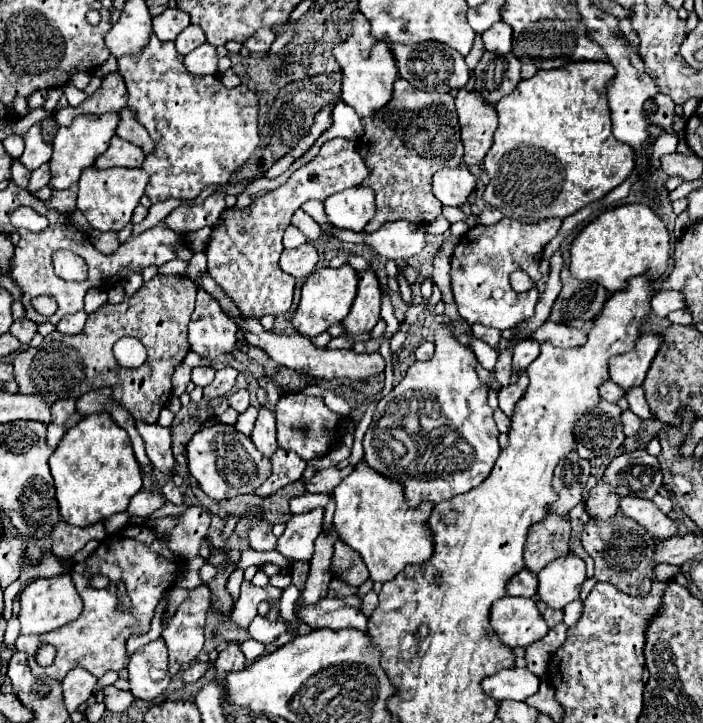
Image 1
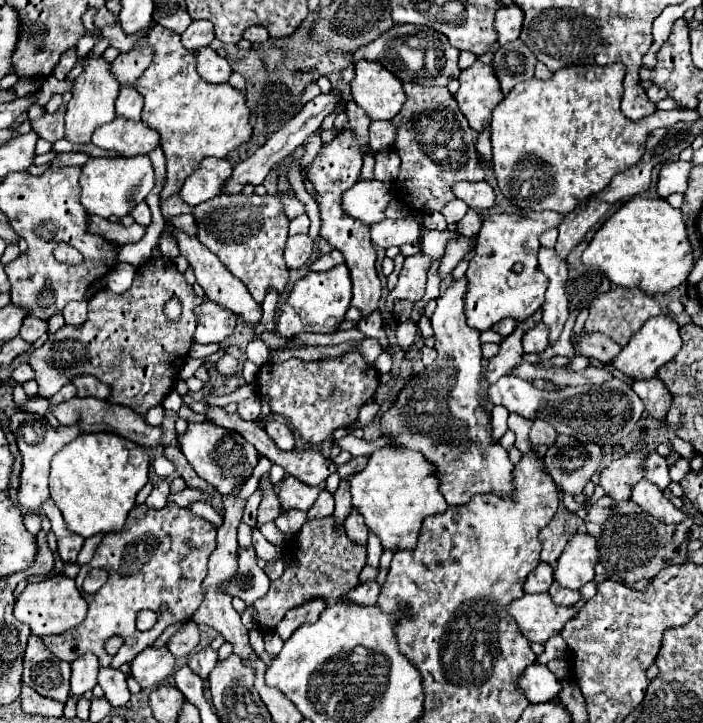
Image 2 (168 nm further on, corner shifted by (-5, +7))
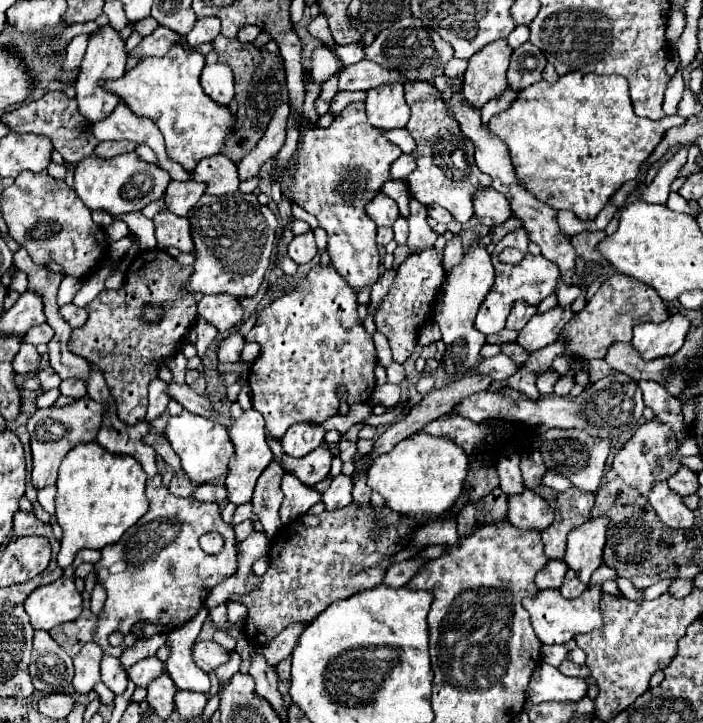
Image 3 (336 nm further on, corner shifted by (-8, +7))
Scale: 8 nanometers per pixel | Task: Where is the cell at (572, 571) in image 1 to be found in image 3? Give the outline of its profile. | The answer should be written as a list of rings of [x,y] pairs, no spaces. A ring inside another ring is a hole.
[[[592,517],[568,533],[568,549],[564,561],[584,583],[588,583],[592,573],[602,565],[602,549],[606,543],[608,523],[608,517]]]

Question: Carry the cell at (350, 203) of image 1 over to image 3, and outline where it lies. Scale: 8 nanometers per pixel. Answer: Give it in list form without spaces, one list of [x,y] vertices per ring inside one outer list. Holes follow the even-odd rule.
[[[378,193],[366,207],[370,219],[376,223],[376,225],[384,225],[384,227],[392,227],[394,221],[400,217],[400,211],[398,211],[398,205],[394,199],[390,199],[388,195],[384,193]]]

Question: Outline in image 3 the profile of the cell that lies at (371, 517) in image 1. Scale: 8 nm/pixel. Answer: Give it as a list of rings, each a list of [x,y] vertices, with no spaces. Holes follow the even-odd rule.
[[[422,431],[394,445],[390,453],[376,457],[368,469],[368,485],[386,499],[390,509],[422,521],[426,513],[440,515],[454,505],[466,481],[466,465],[468,455],[450,437],[434,437]]]

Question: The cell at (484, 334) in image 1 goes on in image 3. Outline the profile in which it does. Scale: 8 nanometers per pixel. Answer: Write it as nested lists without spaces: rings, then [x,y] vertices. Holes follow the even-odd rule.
[[[516,303],[508,315],[508,321],[506,321],[506,329],[514,329],[514,331],[520,331],[530,319],[532,315],[538,311],[538,307],[534,305],[528,305],[528,303]]]

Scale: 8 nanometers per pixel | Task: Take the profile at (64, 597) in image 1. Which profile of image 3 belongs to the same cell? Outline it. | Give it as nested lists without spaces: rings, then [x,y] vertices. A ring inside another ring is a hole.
[[[74,577],[58,579],[38,587],[26,601],[24,609],[34,629],[50,631],[56,625],[74,621],[82,611],[82,597],[76,591]]]

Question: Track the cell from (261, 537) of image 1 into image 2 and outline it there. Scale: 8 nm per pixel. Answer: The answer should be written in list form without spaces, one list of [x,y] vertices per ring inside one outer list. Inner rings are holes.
[[[269,477],[261,479],[261,487],[265,489],[265,493],[263,493],[263,501],[259,505],[257,523],[269,523],[281,515],[281,505],[279,505],[279,497],[273,493],[273,485],[271,485]]]

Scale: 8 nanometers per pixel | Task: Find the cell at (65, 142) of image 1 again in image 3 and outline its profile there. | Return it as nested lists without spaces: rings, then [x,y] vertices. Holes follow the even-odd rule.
[[[110,23],[100,27],[96,31],[96,35],[88,43],[88,49],[86,49],[84,61],[80,65],[80,73],[78,73],[78,79],[76,79],[74,87],[76,87],[76,101],[78,101],[80,113],[86,119],[90,119],[92,123],[108,117],[112,113],[112,109],[118,105],[118,101],[120,101],[114,93],[104,91],[98,83],[100,81],[114,81],[114,79],[120,79],[124,75],[124,65],[126,65],[126,55],[128,55],[124,43],[126,41],[120,37],[120,33]]]

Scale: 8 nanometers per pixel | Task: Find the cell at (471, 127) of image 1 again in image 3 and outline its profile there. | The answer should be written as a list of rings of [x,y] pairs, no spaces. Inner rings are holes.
[[[504,39],[486,45],[480,49],[480,53],[474,53],[470,57],[462,87],[462,95],[468,105],[480,109],[484,103],[498,97],[508,87],[506,71],[510,65],[510,55],[512,47],[508,47],[508,41]]]

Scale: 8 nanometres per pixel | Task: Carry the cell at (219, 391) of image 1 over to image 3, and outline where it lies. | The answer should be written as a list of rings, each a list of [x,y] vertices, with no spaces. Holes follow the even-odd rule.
[[[238,331],[230,333],[218,345],[218,361],[220,363],[238,363],[242,347],[244,347],[244,337]]]

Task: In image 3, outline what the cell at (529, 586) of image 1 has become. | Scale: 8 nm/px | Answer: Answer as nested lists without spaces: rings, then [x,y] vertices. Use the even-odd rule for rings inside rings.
[[[548,561],[546,567],[536,573],[538,589],[560,589],[566,571],[568,565],[564,561]]]

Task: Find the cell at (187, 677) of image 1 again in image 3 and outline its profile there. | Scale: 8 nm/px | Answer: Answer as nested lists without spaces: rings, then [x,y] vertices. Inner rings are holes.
[[[196,641],[196,643],[194,643],[192,657],[194,657],[194,663],[196,663],[202,671],[210,673],[210,671],[214,671],[216,667],[220,667],[222,663],[226,663],[226,661],[230,659],[230,653],[228,653],[222,645],[218,645],[218,643],[214,643],[214,641]]]

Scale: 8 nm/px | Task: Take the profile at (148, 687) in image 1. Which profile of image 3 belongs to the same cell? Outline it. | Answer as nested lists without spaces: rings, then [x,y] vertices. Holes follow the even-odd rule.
[[[156,657],[142,659],[142,661],[138,661],[136,665],[132,665],[132,667],[126,669],[128,679],[134,681],[136,687],[146,687],[146,685],[148,685],[150,681],[154,681],[162,671],[164,671],[164,663],[158,661]]]

